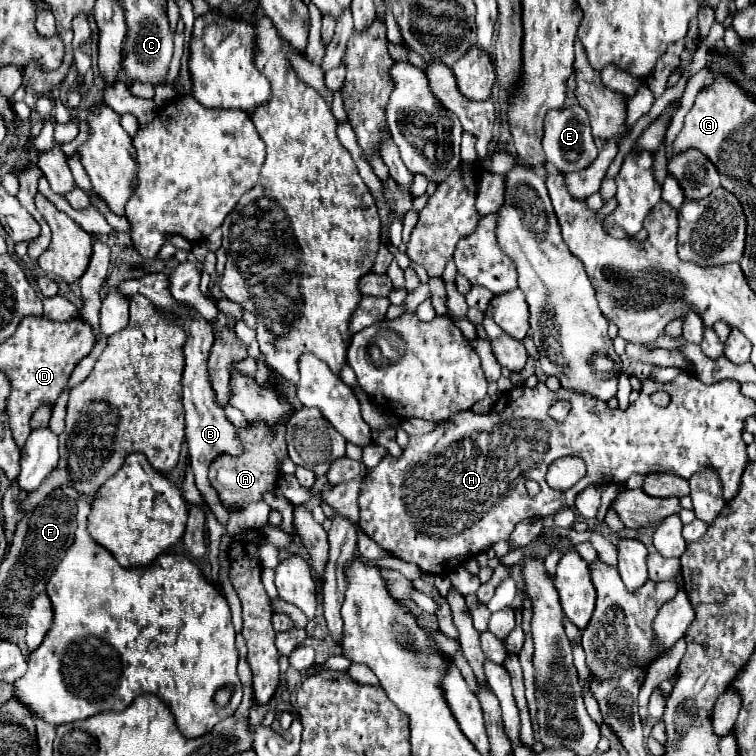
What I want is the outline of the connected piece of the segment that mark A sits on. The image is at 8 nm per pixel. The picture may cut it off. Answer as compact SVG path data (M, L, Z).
M250 425L246 429L238 429L238 435L242 435L242 443L246 447L242 457L230 457L222 455L210 465L210 485L218 491L222 505L230 503L252 503L252 501L262 501L264 491L272 491L278 481L278 461L288 457L286 451L286 439L284 439L284 425L276 427L270 431L264 425Z

